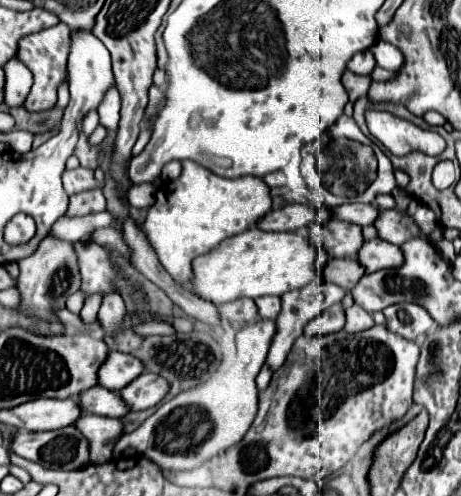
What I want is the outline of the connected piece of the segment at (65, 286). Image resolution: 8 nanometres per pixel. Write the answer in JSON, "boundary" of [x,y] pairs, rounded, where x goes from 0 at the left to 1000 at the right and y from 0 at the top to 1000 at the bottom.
{"boundary":[[[98,478],[72,514],[41,526],[41,542],[46,550],[37,558],[37,583],[46,607],[37,627],[54,639],[80,639],[102,651],[128,651],[119,627],[137,623],[145,595],[171,583],[171,538],[163,530],[158,490],[128,486],[119,478]]]}

